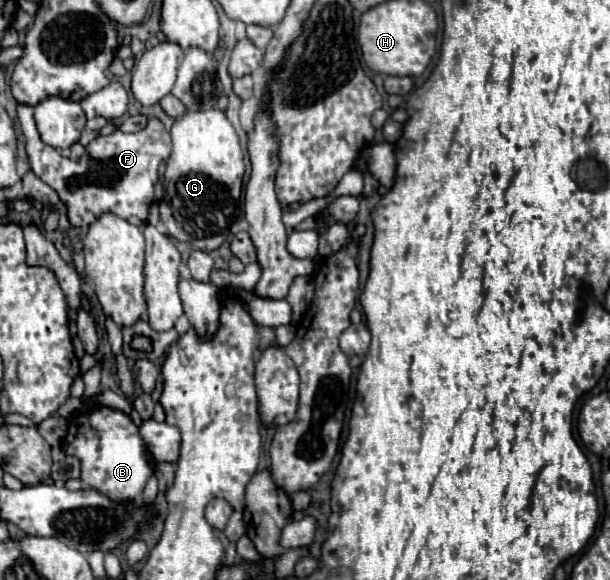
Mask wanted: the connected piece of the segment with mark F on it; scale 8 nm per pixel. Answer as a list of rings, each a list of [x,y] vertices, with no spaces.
[[[17,105],[17,117],[27,139],[25,149],[31,169],[41,181],[57,191],[59,199],[67,207],[71,227],[87,229],[93,221],[99,219],[99,215],[107,211],[123,217],[125,221],[131,221],[137,227],[147,225],[149,207],[155,197],[153,191],[157,183],[157,169],[159,163],[171,153],[171,137],[163,129],[163,123],[159,119],[149,119],[147,127],[137,133],[123,133],[117,129],[107,137],[99,135],[86,147],[87,155],[73,161],[69,157],[63,157],[59,149],[53,149],[39,139],[31,105]]]

